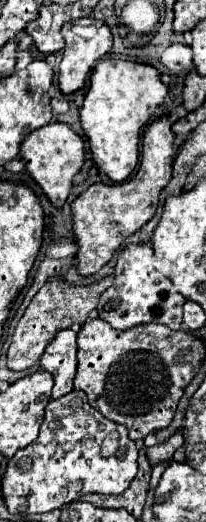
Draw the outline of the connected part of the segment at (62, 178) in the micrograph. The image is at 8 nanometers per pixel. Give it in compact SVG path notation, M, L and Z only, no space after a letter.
M50 122L24 138L20 146L20 160L24 162L24 172L44 190L48 200L56 208L62 208L70 194L72 178L84 164L84 140L74 134L68 124Z

